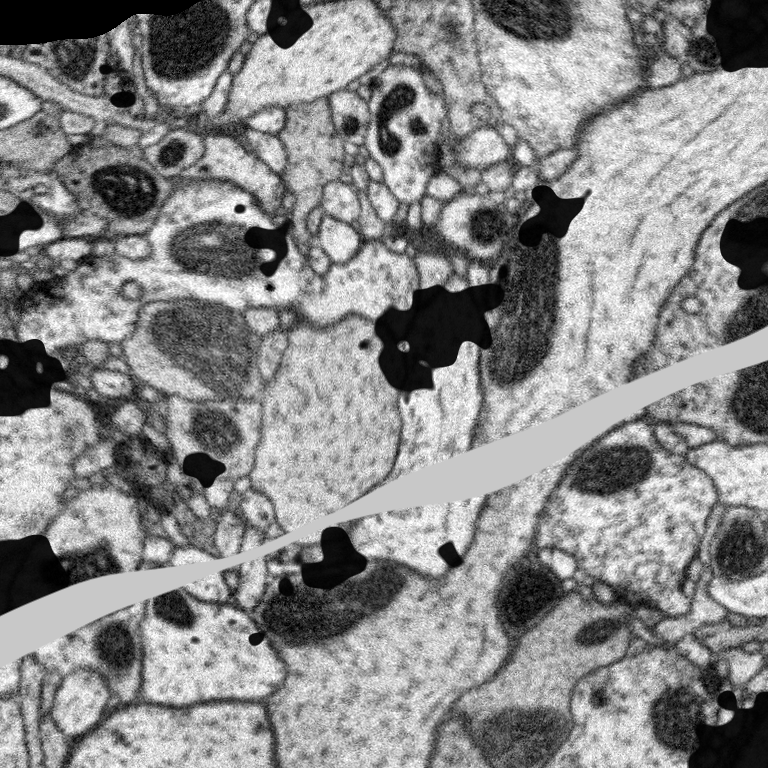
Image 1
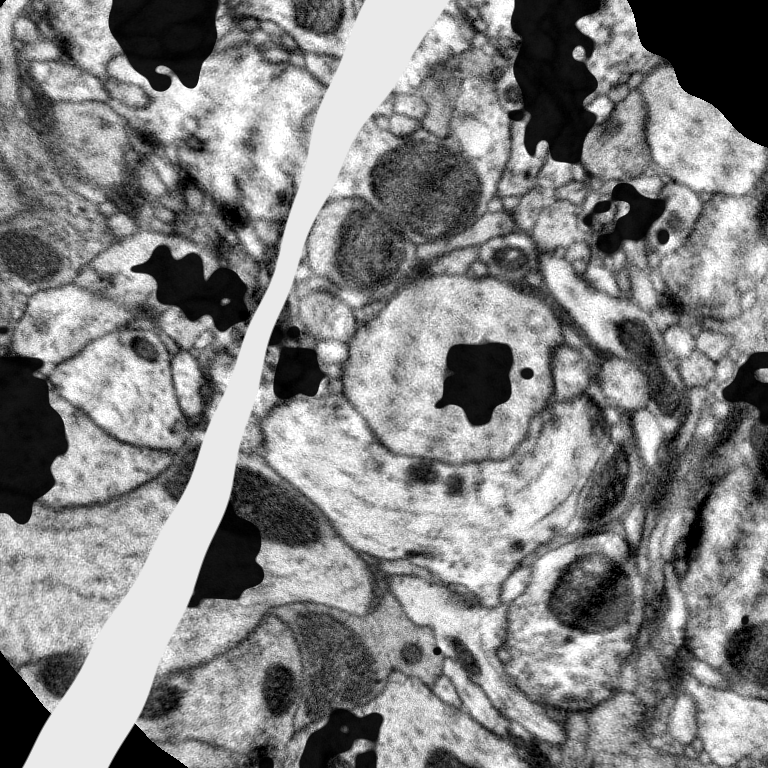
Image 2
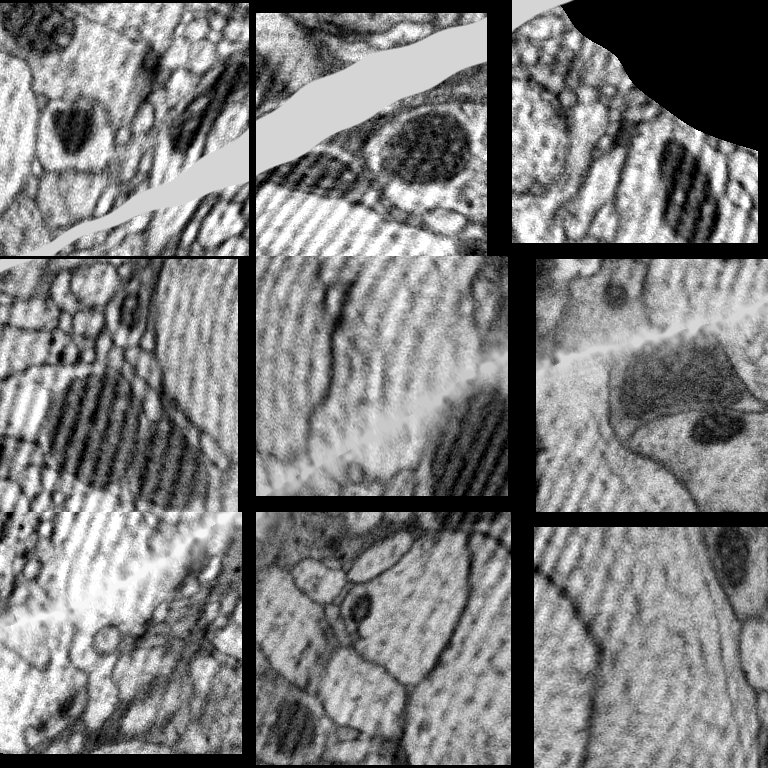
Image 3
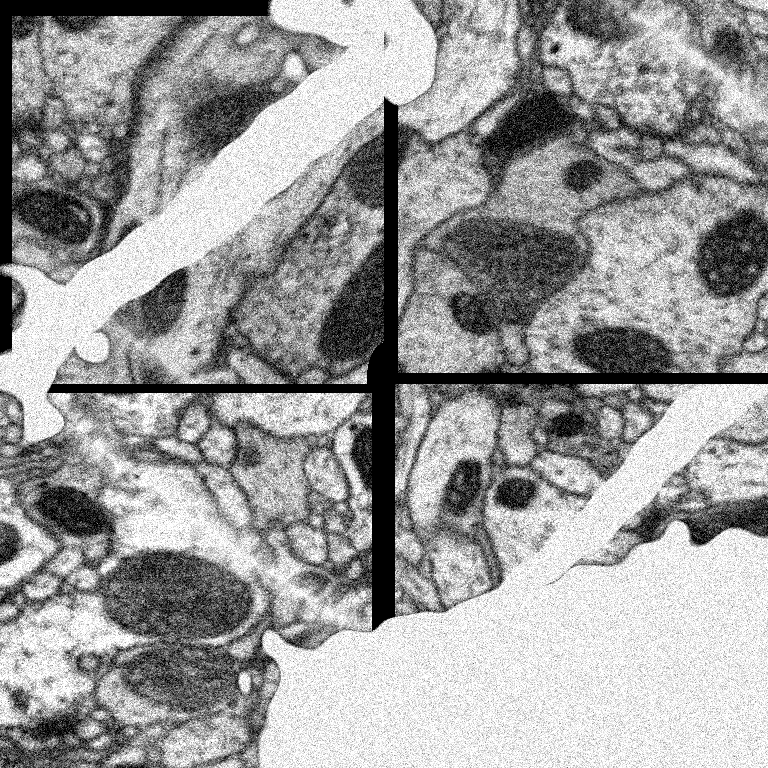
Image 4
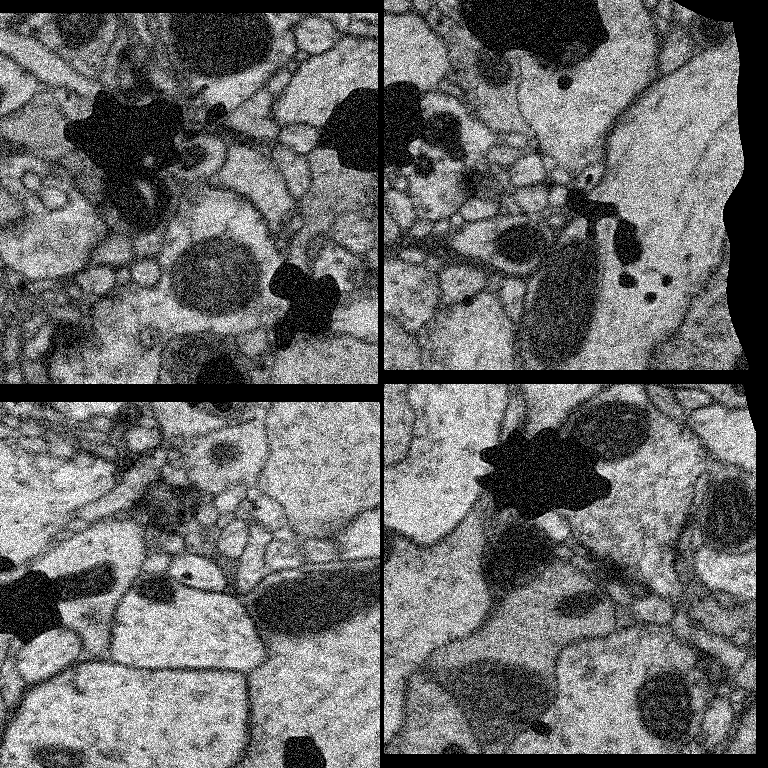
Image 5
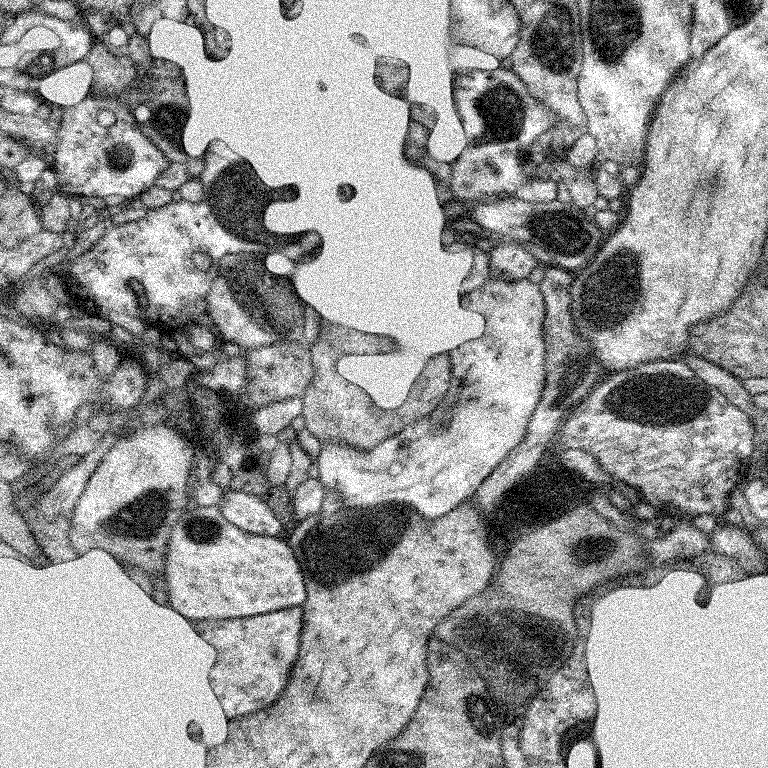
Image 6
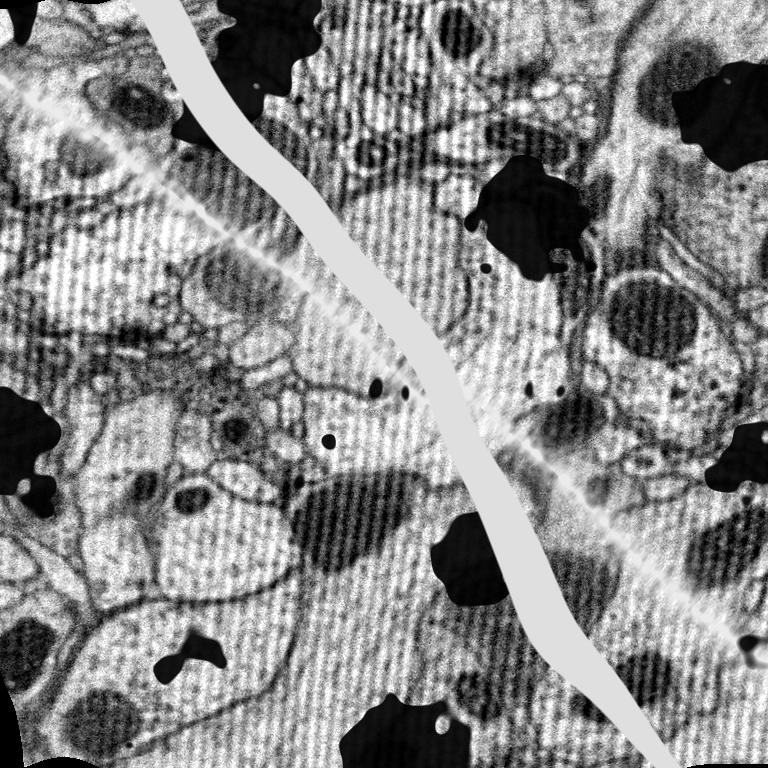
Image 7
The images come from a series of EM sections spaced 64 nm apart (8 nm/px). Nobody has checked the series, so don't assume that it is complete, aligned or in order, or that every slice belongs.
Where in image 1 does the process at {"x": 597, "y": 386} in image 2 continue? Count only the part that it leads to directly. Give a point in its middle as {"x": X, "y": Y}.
{"x": 433, "y": 272}

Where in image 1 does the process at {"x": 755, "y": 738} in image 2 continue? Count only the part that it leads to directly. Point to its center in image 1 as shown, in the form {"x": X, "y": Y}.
{"x": 765, "y": 478}

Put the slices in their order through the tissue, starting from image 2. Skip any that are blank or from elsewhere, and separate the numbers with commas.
2, 3, 7, 4, 6, 5, 1

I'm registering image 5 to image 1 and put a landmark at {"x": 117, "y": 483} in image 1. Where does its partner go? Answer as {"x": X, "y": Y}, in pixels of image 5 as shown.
{"x": 126, "y": 520}

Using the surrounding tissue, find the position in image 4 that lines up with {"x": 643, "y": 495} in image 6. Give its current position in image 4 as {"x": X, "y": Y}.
{"x": 622, "y": 118}

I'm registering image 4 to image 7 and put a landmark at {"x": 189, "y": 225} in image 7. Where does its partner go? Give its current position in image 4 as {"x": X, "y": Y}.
{"x": 106, "y": 621}

